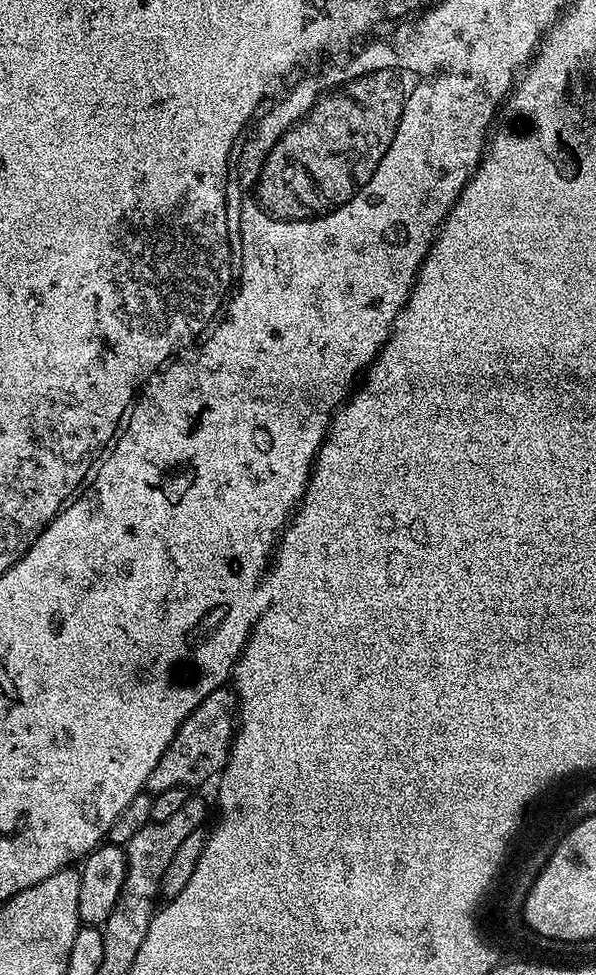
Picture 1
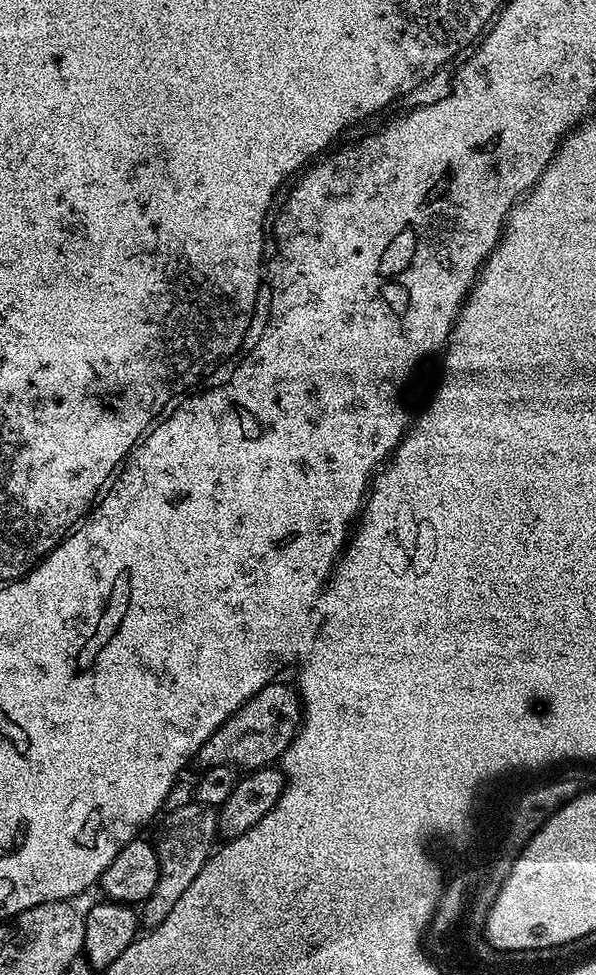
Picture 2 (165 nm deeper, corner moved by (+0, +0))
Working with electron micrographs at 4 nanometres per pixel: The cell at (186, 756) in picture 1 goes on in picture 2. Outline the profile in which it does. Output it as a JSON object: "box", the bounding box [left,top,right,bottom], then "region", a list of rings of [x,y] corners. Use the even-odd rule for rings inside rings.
{"box":[198,682,302,770],"region":[[[269,682],[265,688],[258,690],[206,742],[201,746],[198,760],[204,768],[213,768],[227,764],[237,770],[255,770],[267,768],[279,761],[290,742],[300,730],[302,719],[302,701],[295,687],[281,682]]]}

